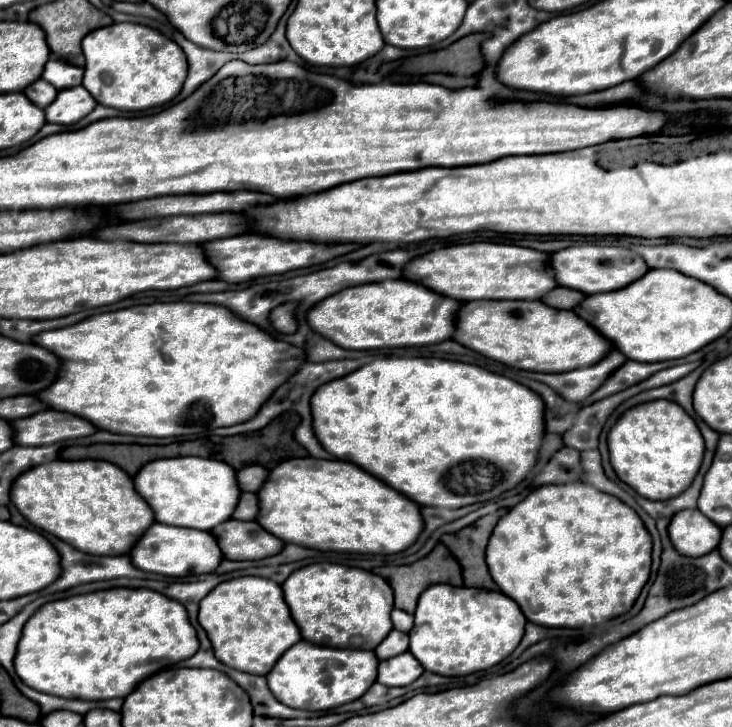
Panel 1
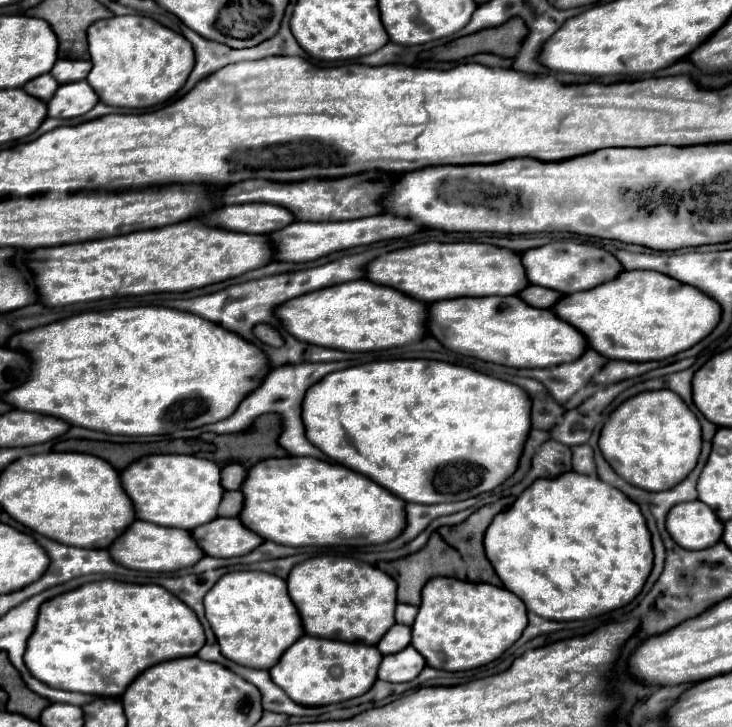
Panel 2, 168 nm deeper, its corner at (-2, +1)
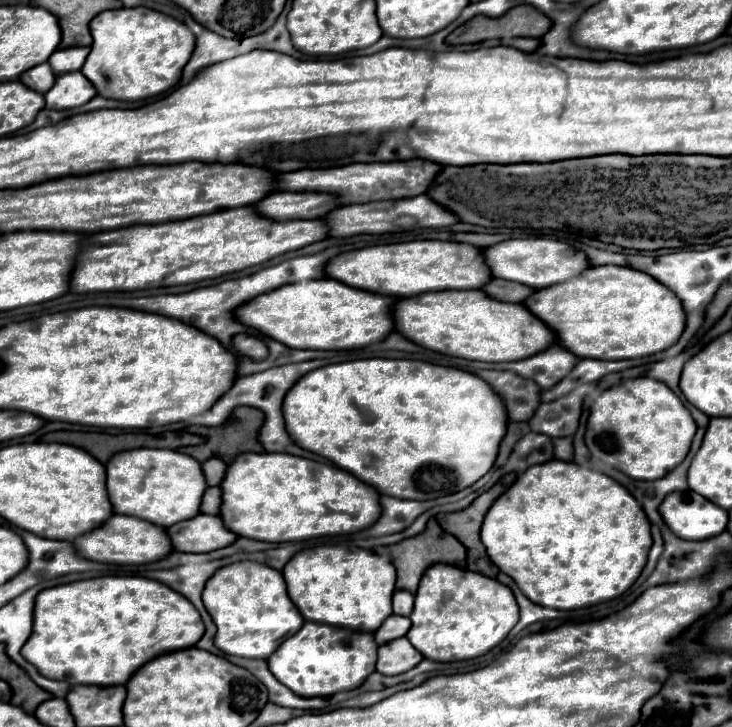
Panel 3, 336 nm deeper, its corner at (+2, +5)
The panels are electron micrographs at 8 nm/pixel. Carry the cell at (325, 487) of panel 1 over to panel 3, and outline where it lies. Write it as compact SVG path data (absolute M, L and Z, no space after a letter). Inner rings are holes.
M239 454L229 466L225 480L221 482L223 506L221 518L225 526L239 528L233 530L237 536L263 540L263 542L301 542L309 538L335 536L335 534L353 534L373 526L381 516L379 494L371 490L369 484L359 482L347 470L341 470L331 464L321 464L315 460L289 456L289 454Z

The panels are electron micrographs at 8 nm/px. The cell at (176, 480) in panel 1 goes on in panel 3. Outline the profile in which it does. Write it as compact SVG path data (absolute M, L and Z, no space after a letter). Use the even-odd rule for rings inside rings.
M137 448L119 452L107 462L107 490L115 514L135 516L163 528L193 518L201 508L207 488L205 474L201 474L201 462L175 450Z

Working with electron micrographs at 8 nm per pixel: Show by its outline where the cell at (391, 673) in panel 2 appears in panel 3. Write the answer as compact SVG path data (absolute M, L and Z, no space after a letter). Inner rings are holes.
M403 636L389 644L379 646L379 658L377 658L377 672L385 676L403 674L411 668L415 668L423 660L423 654L417 652L411 642Z

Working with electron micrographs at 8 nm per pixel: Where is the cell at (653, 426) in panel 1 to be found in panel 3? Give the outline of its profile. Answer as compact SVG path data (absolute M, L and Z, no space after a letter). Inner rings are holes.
M651 378L623 380L605 390L591 406L585 444L593 458L637 480L663 478L689 454L695 436L695 420L681 400L663 384Z

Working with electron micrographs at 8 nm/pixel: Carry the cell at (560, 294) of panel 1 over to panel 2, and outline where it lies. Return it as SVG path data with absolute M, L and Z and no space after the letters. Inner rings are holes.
M533 284L523 288L517 296L533 308L551 308L561 298L561 294L557 294L549 288L543 288L543 286L533 286Z

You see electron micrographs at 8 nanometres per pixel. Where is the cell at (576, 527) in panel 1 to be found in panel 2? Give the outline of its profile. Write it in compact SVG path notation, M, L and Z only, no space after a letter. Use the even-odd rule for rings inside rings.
M573 470L565 472L557 478L535 480L527 490L521 492L521 496L513 502L513 506L509 510L499 512L493 518L487 532L485 532L485 554L487 554L489 562L493 564L495 572L499 574L499 578L503 580L505 588L515 592L531 612L535 612L543 618L549 618L549 620L583 620L583 618L593 618L593 616L605 614L609 610L621 608L621 606L629 604L641 592L641 588L643 588L643 584L649 578L649 572L653 568L651 534L645 526L645 518L643 518L639 506L633 500L629 500L621 490L617 490L611 484L599 480L597 476L587 476L587 474L579 474L579 472L573 472Z

